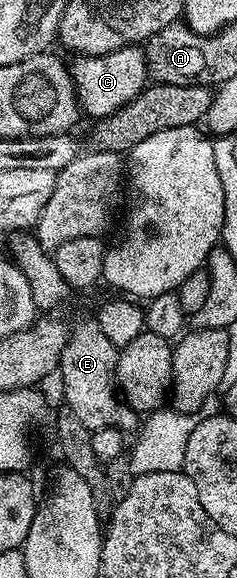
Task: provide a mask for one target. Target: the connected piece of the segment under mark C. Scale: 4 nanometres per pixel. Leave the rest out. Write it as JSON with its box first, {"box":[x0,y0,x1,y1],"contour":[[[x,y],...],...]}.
{"box":[69,45,148,117],"contour":[[[139,45],[122,47],[108,55],[80,55],[70,64],[69,74],[77,92],[79,106],[91,117],[111,115],[142,93],[148,86],[147,56]]]}

